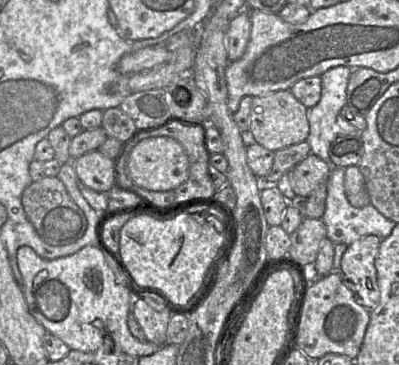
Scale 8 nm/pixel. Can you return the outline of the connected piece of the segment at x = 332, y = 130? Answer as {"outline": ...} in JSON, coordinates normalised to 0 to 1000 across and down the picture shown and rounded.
{"outline":[[[845,181],[820,192],[815,200],[805,205],[805,268],[799,279],[782,296],[772,296],[772,334],[774,334],[774,370],[767,386],[774,392],[779,405],[779,419],[805,433],[815,441],[827,458],[837,458],[837,452],[827,441],[825,430],[825,403],[827,395],[850,373],[847,351],[842,340],[842,323],[852,312],[852,301],[870,285],[870,236],[875,225],[875,211],[882,189],[867,181]]]}

